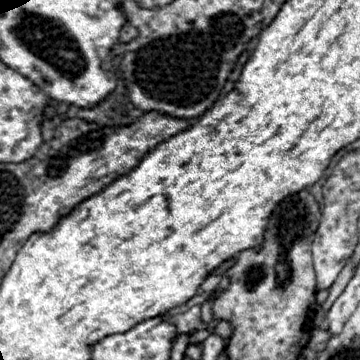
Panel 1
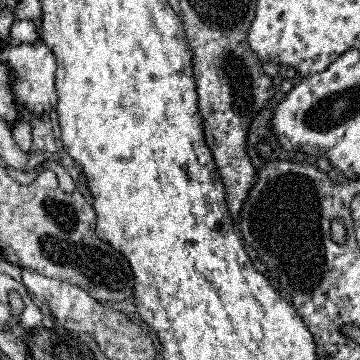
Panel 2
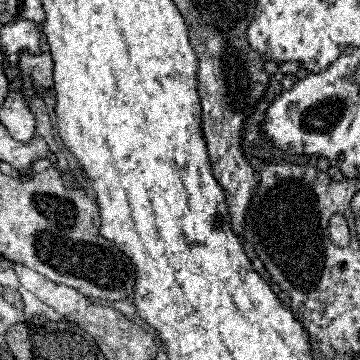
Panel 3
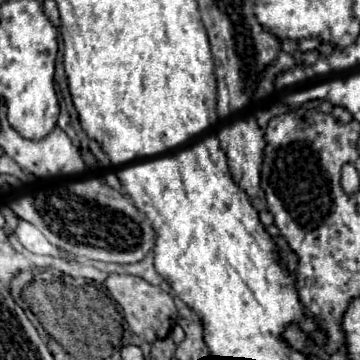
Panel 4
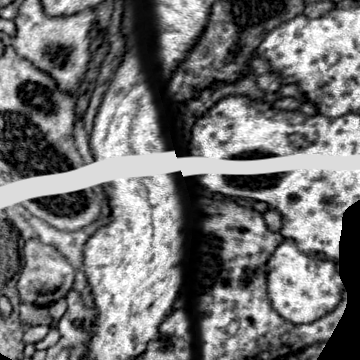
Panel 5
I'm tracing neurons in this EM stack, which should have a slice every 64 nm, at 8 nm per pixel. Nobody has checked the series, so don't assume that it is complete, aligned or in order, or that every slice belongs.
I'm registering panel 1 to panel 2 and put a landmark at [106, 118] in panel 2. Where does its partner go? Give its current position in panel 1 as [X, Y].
[145, 270]

